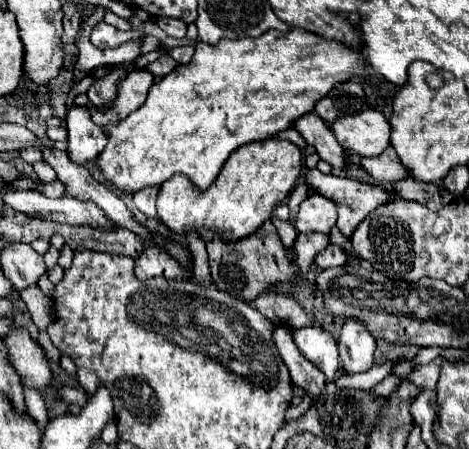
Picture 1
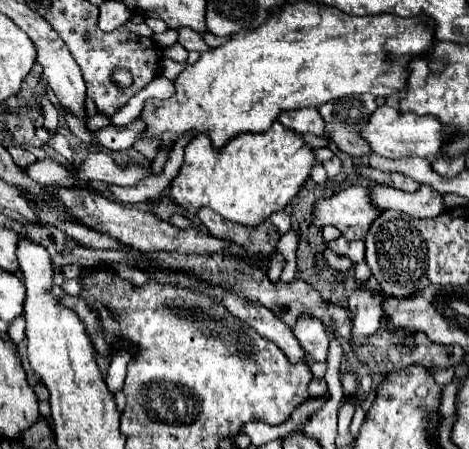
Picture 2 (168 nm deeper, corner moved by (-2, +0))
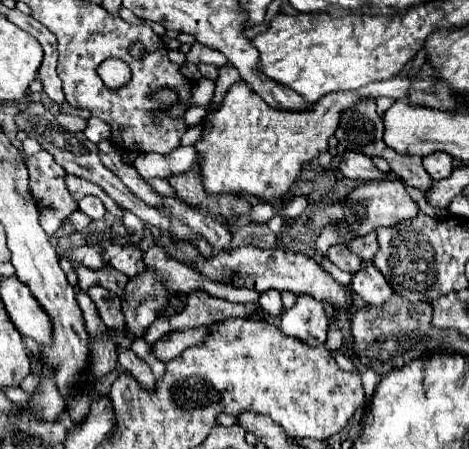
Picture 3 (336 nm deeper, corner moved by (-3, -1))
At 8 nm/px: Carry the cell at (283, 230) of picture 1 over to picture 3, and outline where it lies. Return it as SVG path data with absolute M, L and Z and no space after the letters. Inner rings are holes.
M274 289L264 291L264 293L260 295L260 299L258 299L258 305L260 305L260 309L262 309L266 315L270 315L270 317L276 317L276 315L282 313L280 293L274 291Z

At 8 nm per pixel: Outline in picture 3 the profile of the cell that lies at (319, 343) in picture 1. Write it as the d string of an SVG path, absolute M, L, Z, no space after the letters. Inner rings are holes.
M300 295L296 305L284 311L280 319L282 333L296 337L310 347L318 347L326 343L326 331L328 331L328 319L324 315L322 303L316 299L310 299L308 295Z

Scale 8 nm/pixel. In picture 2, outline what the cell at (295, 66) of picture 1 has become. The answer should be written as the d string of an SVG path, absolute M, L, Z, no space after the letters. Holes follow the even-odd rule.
M285 2L281 6L281 10L273 10L273 18L267 18L257 30L243 30L231 36L231 40L219 48L213 48L213 52L203 52L201 58L193 64L187 66L175 80L175 96L171 96L169 100L149 100L141 112L141 118L147 122L147 132L145 136L159 136L161 138L161 146L163 144L175 144L177 138L191 130L197 130L199 134L207 134L213 142L215 148L221 148L227 140L231 140L233 136L241 134L241 132L265 132L277 118L281 110L295 110L295 108L305 108L305 106L321 106L333 98L343 98L343 96L353 96L353 94L373 94L373 96L391 96L397 94L401 90L401 86L405 86L405 70L409 70L409 60L415 54L421 54L425 50L429 50L435 44L435 26L433 26L433 18L425 18L425 16L415 16L415 18L397 18L397 16L367 16L367 18L359 18L359 16L349 16L343 14L341 10L333 8L333 6L319 6L319 4L311 4L311 2L297 2L297 4L289 4Z

